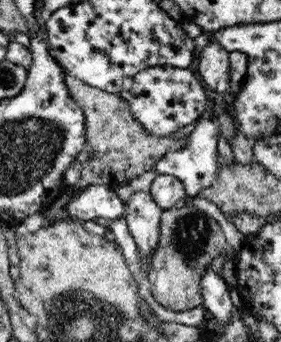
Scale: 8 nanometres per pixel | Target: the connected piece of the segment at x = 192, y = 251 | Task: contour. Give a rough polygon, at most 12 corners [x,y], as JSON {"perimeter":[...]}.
{"perimeter":[[196,206],[163,210],[149,285],[168,309],[203,305],[212,259],[235,255]]}

